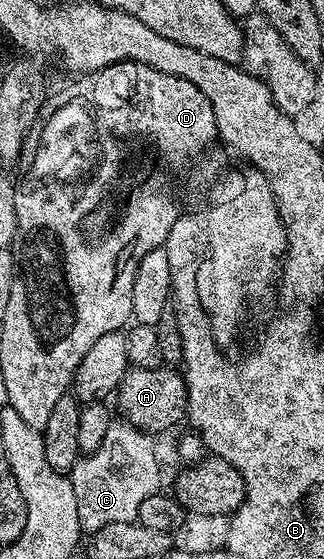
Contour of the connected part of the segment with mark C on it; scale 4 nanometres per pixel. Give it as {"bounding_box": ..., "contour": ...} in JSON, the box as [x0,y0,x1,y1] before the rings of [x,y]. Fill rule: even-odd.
{"bounding_box":[71,419,161,534],"contour":[[[124,419],[112,422],[103,443],[92,455],[82,456],[73,464],[71,480],[75,487],[75,503],[79,503],[79,523],[86,534],[98,533],[103,527],[113,523],[136,521],[142,516],[147,502],[158,496],[161,485],[161,465],[157,462],[157,453],[153,450],[154,438],[130,425]]]}

